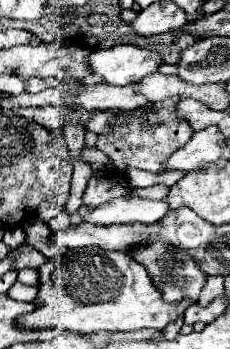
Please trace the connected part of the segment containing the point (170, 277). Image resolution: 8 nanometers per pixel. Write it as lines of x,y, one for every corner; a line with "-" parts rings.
148,244
148,248
140,248
140,252
126,252
126,254
146,268
152,284
156,284
164,302
174,304
186,298
198,302
208,274
202,272
202,268
196,268
196,262
186,252
180,252
180,248
168,248
168,244

